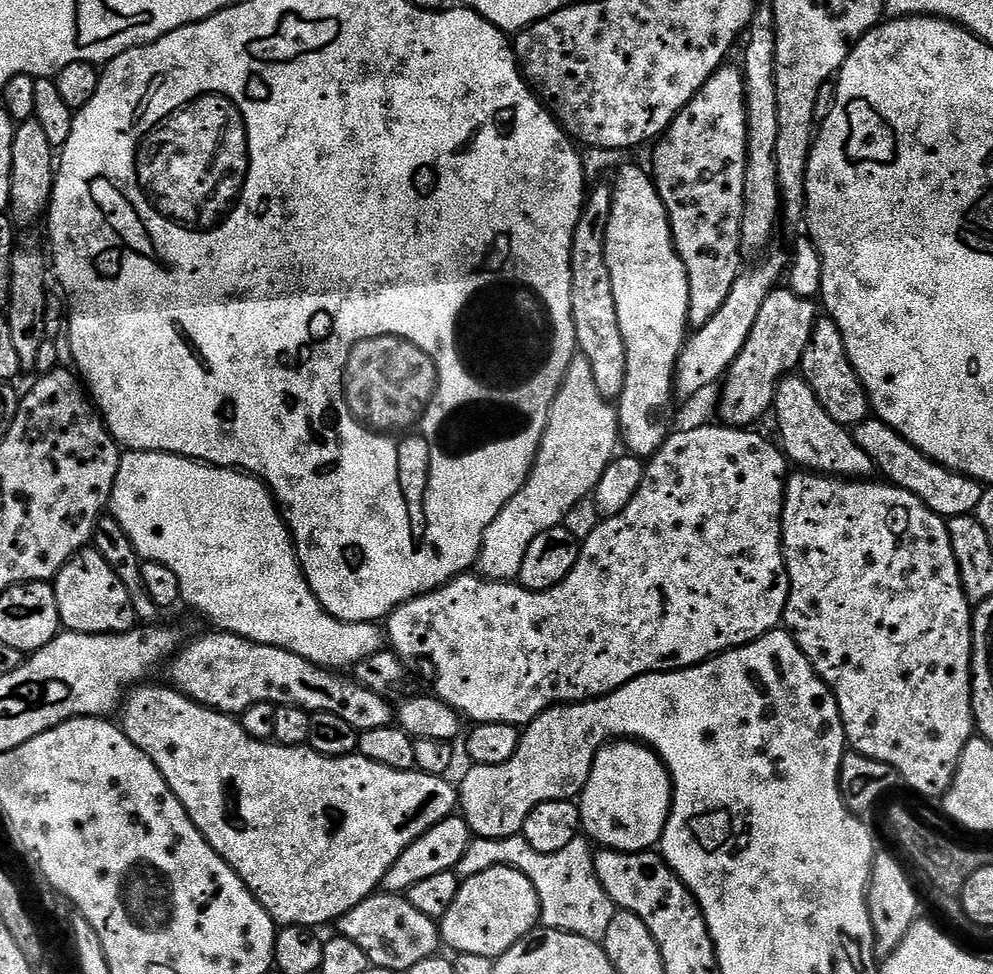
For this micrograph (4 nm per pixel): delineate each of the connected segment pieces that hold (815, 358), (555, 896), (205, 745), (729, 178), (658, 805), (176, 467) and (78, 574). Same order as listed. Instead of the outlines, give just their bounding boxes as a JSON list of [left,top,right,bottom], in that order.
[[799,318,869,426],[454,834,618,942],[118,682,458,930],[650,66,748,329],[578,738,672,852],[110,451,386,670],[51,547,137,634]]

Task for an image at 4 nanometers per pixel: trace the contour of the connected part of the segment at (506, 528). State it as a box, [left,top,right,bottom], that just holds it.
[474,354,620,582]

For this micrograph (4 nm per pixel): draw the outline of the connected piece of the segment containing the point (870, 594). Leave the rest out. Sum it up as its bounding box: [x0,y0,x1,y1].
[780,470,974,797]

